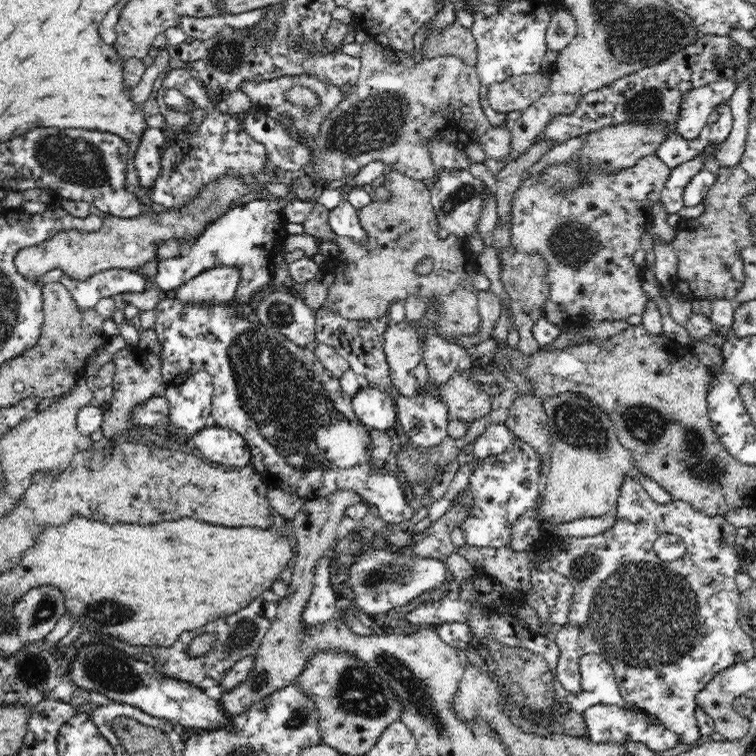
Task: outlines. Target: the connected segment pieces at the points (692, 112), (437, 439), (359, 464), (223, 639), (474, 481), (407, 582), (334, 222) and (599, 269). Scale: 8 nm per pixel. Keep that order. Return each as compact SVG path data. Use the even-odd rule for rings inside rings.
M735 72L730 79L724 78L703 87L688 89L680 96L675 132L686 139L696 138L701 127L706 126L706 120L714 108L721 102L728 103L735 88L746 76L746 72Z
M393 393L395 410L402 428L409 438L409 442L416 448L436 446L448 437L448 405L433 394L416 394L416 396L402 396Z
M163 298L162 302L160 303L160 307L156 310L154 310L156 318L155 318L155 324L153 327L153 330L156 332L157 338L159 339L159 345L162 346L161 352L159 354L160 362L162 363L162 366L160 366L160 373L162 373L162 378L164 379L164 384L167 386L170 385L179 385L182 384L189 376L192 376L194 373L200 372L200 371L206 371L210 376L213 378L213 396L212 396L212 402L211 402L211 415L212 418L214 418L214 424L216 426L219 426L220 428L226 428L230 430L236 431L244 440L246 441L246 444L250 447L251 450L251 466L255 469L255 471L262 477L262 480L266 482L270 488L281 488L282 490L285 490L288 492L288 494L291 495L298 495L299 497L306 498L308 500L315 499L316 497L324 497L328 496L328 494L332 494L333 492L336 492L338 490L353 490L354 492L357 492L363 500L366 500L372 508L375 509L375 513L377 517L382 519L386 524L402 524L402 522L408 522L408 520L412 520L413 513L415 512L415 506L411 505L410 502L406 501L406 495L407 489L405 487L405 484L401 478L401 475L398 472L390 472L386 465L382 465L381 468L378 469L372 469L370 467L371 462L371 437L369 436L369 429L366 428L365 425L363 425L360 420L355 416L352 410L351 402L352 402L352 396L348 395L344 391L342 391L339 383L339 379L333 376L333 374L326 370L323 364L321 363L321 360L315 355L315 352L311 349L311 347L300 347L294 344L294 342L291 342L288 340L288 338L282 334L280 331L276 330L274 326L264 326L262 322L260 323L260 318L258 318L257 322L250 322L247 319L244 319L242 317L242 314L240 311L237 311L237 308L234 306L230 306L230 304L222 305L222 306L205 306L204 304L183 304L182 302L179 302L178 298L174 299L167 299Z
M264 590L256 600L252 601L246 608L242 608L236 614L223 616L214 622L210 622L208 626L194 630L194 632L186 632L180 634L180 638L169 647L155 647L152 649L157 662L157 666L162 668L165 675L170 678L189 682L194 686L202 689L212 688L212 686L220 685L220 680L230 670L236 662L242 658L256 656L256 650L260 648L260 643L264 634L272 627L272 620L276 617L276 610L280 604L281 598L274 594L272 590ZM210 633L214 635L214 644L212 648L204 654L204 656L190 657L188 655L188 646L196 636Z
M514 436L514 442L510 442L510 447L502 454L473 461L476 466L469 476L468 486L451 502L451 505L462 503L468 508L468 516L456 527L463 532L466 546L511 548L513 524L519 516L534 510L544 484L541 455L529 443Z
M378 548L378 552L364 553L364 556L354 558L354 562L350 564L348 586L352 586L356 608L366 612L366 616L369 614L376 616L378 612L388 612L394 606L408 604L420 594L428 594L430 590L442 588L446 582L446 568L442 561L444 560L438 558L396 556L392 549L382 550L382 548ZM400 572L402 580L394 580L396 576L400 576Z
M344 198L334 209L329 210L328 224L337 239L350 237L354 242L362 244L367 237L366 229L357 217L357 208Z
M576 154L572 158L563 163L555 163L549 166L545 172L539 175L525 175L525 179L520 183L519 188L514 193L511 201L511 221L513 225L510 229L511 245L518 252L525 252L526 254L534 254L537 252L541 258L548 263L550 267L550 274L548 280L550 284L550 298L552 302L562 307L564 312L569 317L584 316L591 320L626 320L629 316L638 315L643 316L646 310L646 304L649 298L643 290L642 280L640 278L640 271L638 266L634 264L632 256L637 249L640 249L640 238L642 232L651 226L651 210L655 203L660 198L660 192L664 188L666 181L671 173L671 168L662 162L655 154L648 157L642 157L636 164L629 169L619 170L613 173L608 173L604 169L592 169L583 181L578 181L580 178L580 169L578 169L578 157Z

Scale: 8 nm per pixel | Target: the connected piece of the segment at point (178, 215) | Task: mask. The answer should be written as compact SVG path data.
M222 178L216 182L208 182L199 194L183 206L168 208L159 213L148 211L147 214L134 218L118 218L110 214L102 218L102 226L94 232L82 232L78 229L60 231L47 241L21 248L14 259L14 265L26 279L38 279L40 275L59 269L72 279L86 281L92 275L112 268L142 268L148 260L156 258L156 247L162 240L169 238L193 237L196 240L203 230L218 220L242 196L258 192L254 186L242 182L240 178Z

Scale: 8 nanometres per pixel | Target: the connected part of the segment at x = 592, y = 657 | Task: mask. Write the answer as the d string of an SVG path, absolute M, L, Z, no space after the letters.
M584 654L584 656L580 657L578 668L580 671L580 687L582 688L578 694L568 692L557 680L555 681L554 686L556 700L568 703L570 705L570 709L574 711L575 714L583 714L583 712L587 708L590 708L590 706L610 703L626 709L632 709L632 711L640 711L640 713L648 715L652 721L656 721L656 723L660 721L656 716L647 714L646 711L637 708L637 706L626 702L622 698L618 688L618 683L616 682L616 677L614 676L614 669L612 668L610 662L606 662L600 654Z

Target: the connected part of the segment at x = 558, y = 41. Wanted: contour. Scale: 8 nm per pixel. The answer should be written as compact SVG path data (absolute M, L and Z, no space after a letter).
M560 8L552 14L546 28L547 49L560 51L566 48L576 35L577 24L574 15L567 8Z

